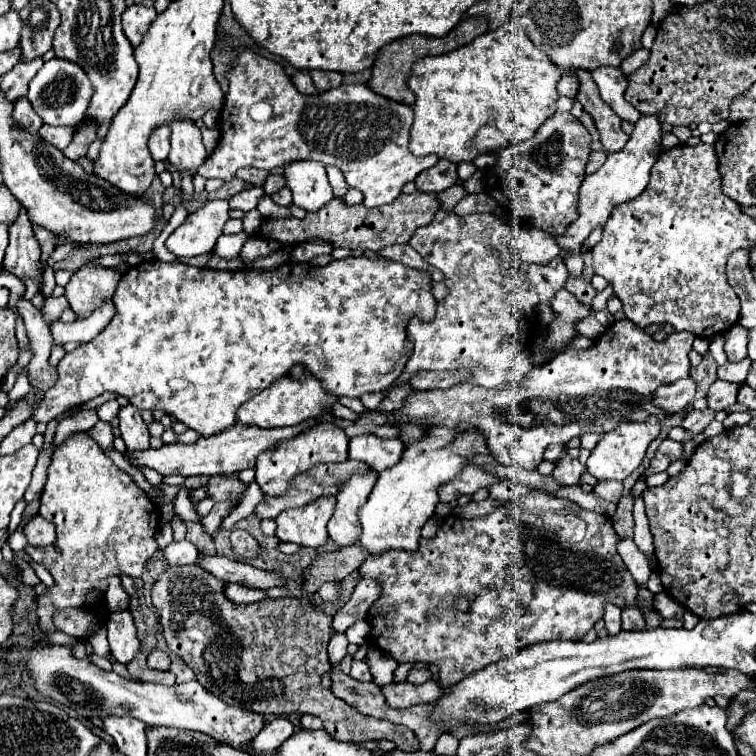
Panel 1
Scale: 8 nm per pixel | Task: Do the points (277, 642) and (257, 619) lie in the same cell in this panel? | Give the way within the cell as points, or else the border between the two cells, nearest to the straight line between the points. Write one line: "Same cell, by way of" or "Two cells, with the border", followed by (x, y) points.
Same cell, by way of (271, 642)

